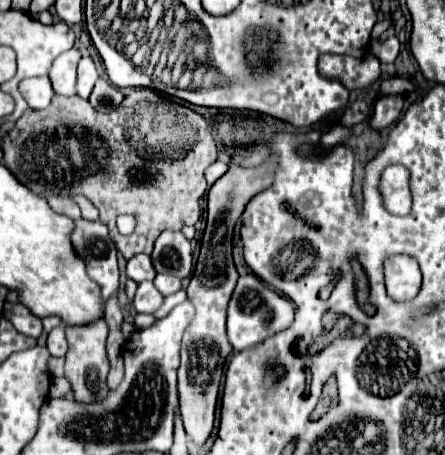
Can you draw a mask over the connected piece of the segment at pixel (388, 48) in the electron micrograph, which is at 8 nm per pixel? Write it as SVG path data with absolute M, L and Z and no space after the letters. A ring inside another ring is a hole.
M392 36L383 41L383 43L373 43L371 40L371 47L369 43L369 50L373 55L379 57L379 61L383 63L393 63L395 57L399 55L399 40L397 36Z

